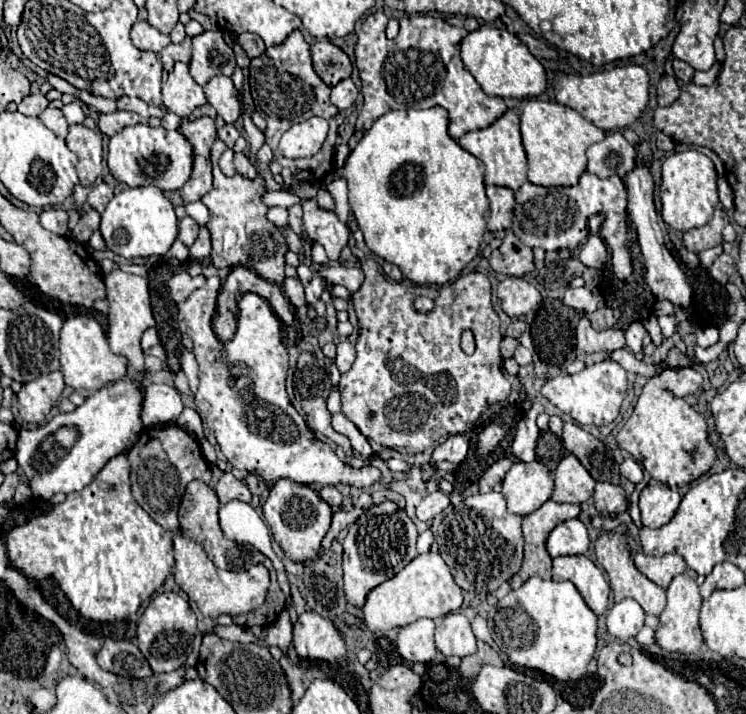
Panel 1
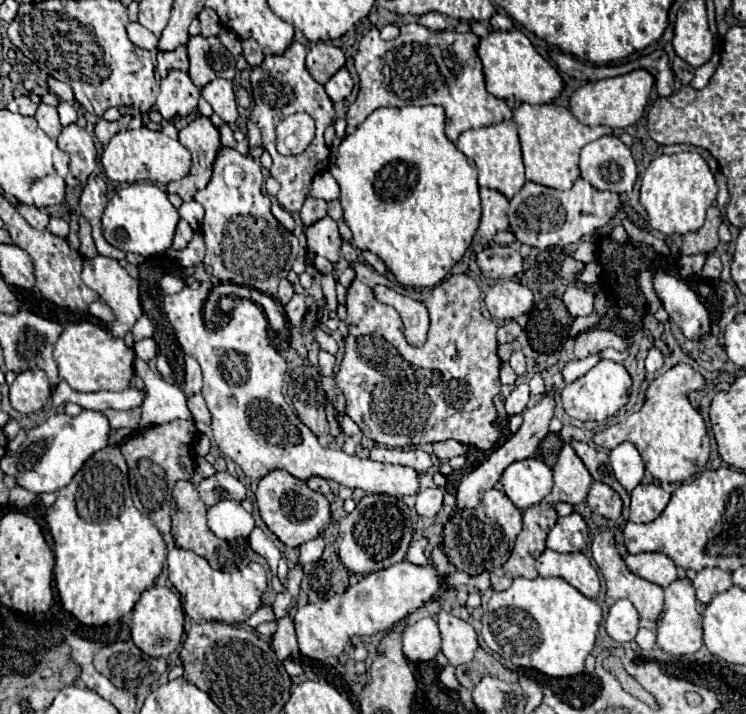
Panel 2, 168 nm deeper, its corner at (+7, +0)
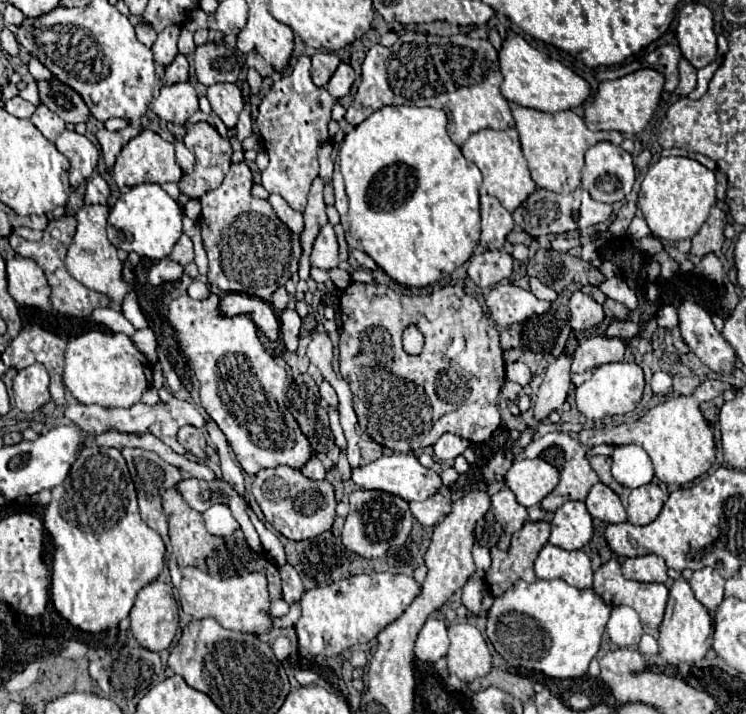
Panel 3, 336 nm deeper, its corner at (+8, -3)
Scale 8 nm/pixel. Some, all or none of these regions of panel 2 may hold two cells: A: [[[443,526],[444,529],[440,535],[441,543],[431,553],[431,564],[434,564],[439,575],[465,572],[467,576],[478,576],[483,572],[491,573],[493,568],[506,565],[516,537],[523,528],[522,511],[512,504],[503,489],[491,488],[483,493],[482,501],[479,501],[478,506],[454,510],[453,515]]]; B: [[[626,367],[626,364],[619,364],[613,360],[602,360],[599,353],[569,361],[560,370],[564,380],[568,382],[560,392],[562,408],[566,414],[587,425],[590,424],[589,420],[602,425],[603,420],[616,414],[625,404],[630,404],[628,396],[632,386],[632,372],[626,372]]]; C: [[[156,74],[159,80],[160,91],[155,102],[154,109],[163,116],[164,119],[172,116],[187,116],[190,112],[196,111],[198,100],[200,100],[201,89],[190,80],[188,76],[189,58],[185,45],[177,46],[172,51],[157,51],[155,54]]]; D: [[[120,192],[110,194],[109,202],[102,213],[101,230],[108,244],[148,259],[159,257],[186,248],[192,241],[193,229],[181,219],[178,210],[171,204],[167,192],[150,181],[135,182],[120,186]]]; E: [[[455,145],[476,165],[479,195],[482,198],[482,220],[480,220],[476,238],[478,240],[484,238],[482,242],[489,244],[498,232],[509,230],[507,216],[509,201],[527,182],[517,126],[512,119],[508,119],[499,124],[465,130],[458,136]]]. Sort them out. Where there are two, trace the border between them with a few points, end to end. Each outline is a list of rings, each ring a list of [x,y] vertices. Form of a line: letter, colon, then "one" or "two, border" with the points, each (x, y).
A: two, border (440, 544), (442, 554), (457, 571)
B: two, border (600, 358), (590, 368), (568, 383)
C: two, border (187, 72), (172, 69), (160, 79)
D: two, border (180, 218), (172, 236), (171, 249)
E: two, border (479, 187), (485, 186), (497, 189), (509, 200)

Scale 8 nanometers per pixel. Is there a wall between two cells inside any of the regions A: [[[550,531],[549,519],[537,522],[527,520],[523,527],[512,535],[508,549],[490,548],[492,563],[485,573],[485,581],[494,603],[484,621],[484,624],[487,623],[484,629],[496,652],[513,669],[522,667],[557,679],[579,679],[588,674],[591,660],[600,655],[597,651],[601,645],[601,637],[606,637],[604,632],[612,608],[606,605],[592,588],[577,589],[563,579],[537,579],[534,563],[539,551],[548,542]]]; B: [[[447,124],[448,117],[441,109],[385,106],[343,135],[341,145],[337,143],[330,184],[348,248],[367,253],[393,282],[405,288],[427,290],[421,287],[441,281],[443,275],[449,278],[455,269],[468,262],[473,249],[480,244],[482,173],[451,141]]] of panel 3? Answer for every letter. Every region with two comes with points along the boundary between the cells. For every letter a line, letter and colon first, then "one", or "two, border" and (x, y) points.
A: two, border (536, 579), (531, 582), (522, 579), (516, 580), (499, 596), (494, 598)
B: one

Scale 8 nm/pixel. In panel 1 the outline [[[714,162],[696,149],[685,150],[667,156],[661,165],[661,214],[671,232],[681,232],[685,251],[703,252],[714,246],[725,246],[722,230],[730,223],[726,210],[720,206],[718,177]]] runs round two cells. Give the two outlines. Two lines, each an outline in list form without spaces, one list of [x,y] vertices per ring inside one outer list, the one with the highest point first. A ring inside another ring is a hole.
[[[696,149],[685,150],[667,156],[661,165],[661,214],[663,222],[681,234],[708,224],[714,212],[720,206],[718,195],[718,177],[714,162]]]
[[[721,207],[717,208],[708,224],[699,228],[692,228],[692,230],[681,234],[680,237],[683,238],[683,244],[685,244],[685,246],[682,245],[682,248],[685,251],[699,254],[708,248],[714,248],[714,246],[725,246],[722,230],[727,223],[730,223],[730,218],[726,210]]]

